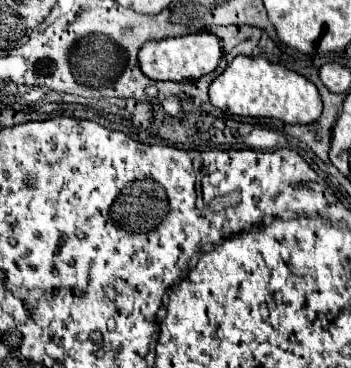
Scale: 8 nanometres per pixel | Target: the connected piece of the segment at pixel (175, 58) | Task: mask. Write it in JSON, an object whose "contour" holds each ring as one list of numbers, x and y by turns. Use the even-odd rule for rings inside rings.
{"contour":[[210,32,188,34,184,38,166,38,158,42,146,42,138,52,140,70,150,80,172,80,172,82,198,80,200,76,210,74,216,70,220,58,222,58,220,40]]}

